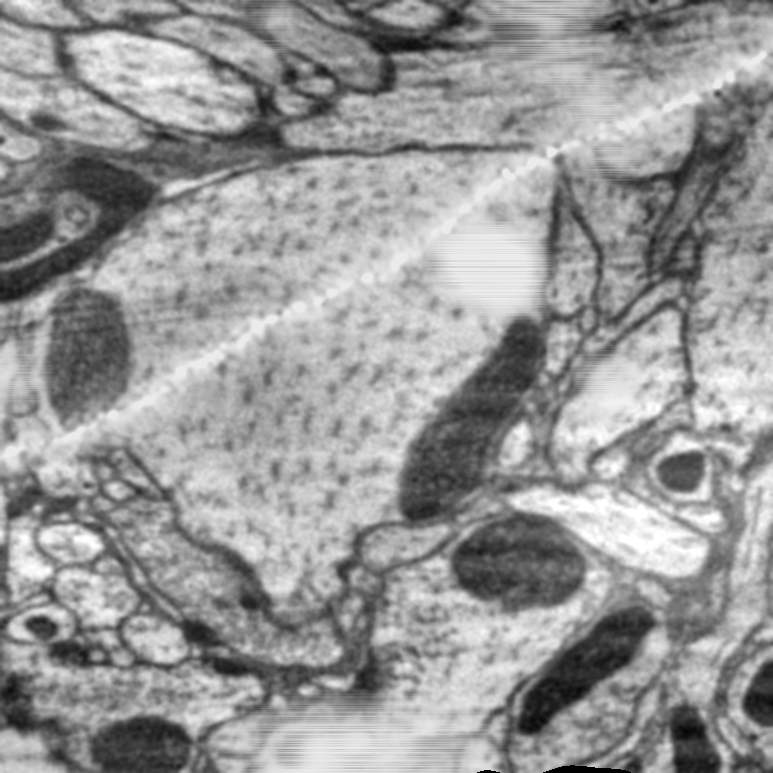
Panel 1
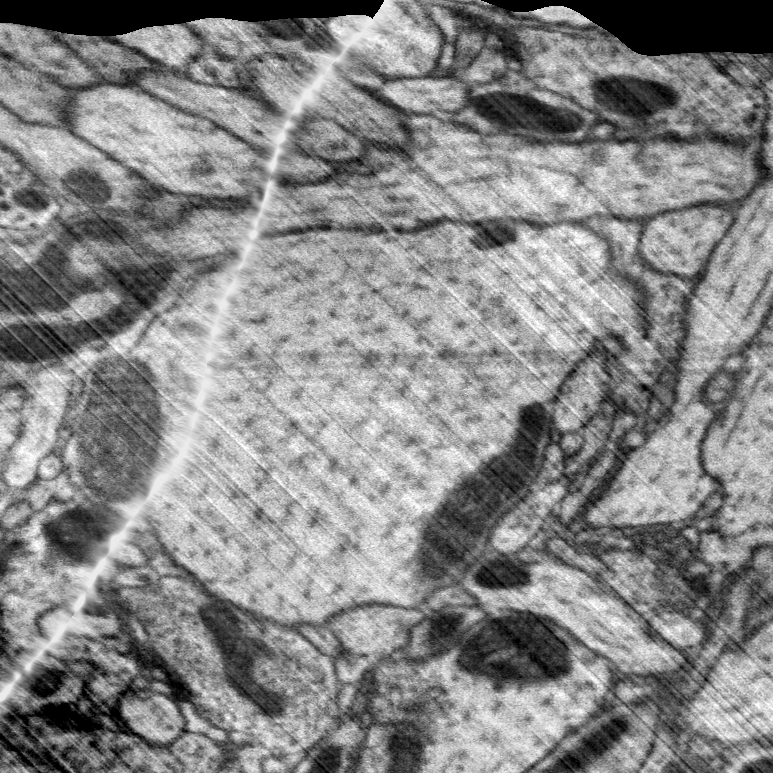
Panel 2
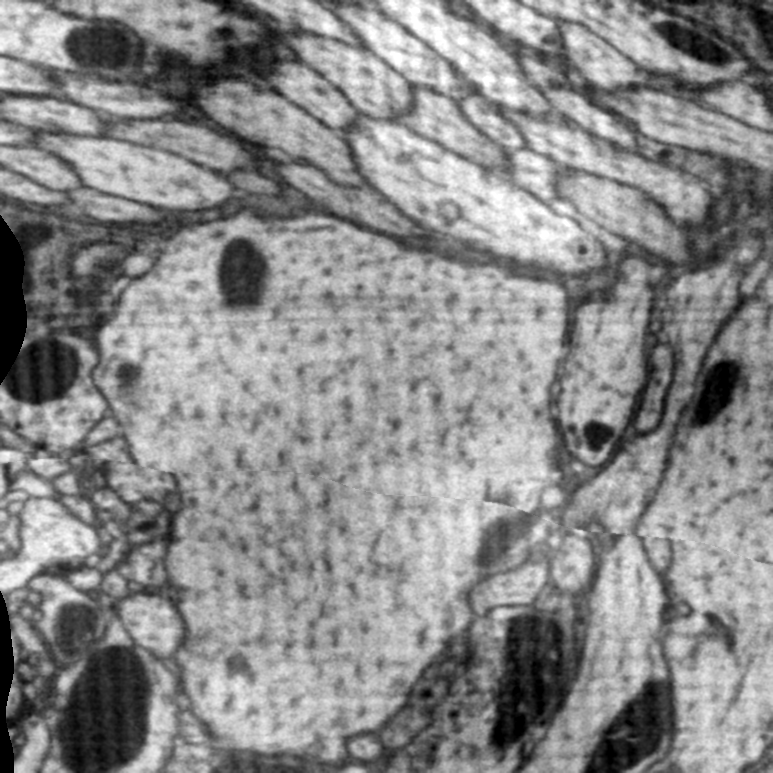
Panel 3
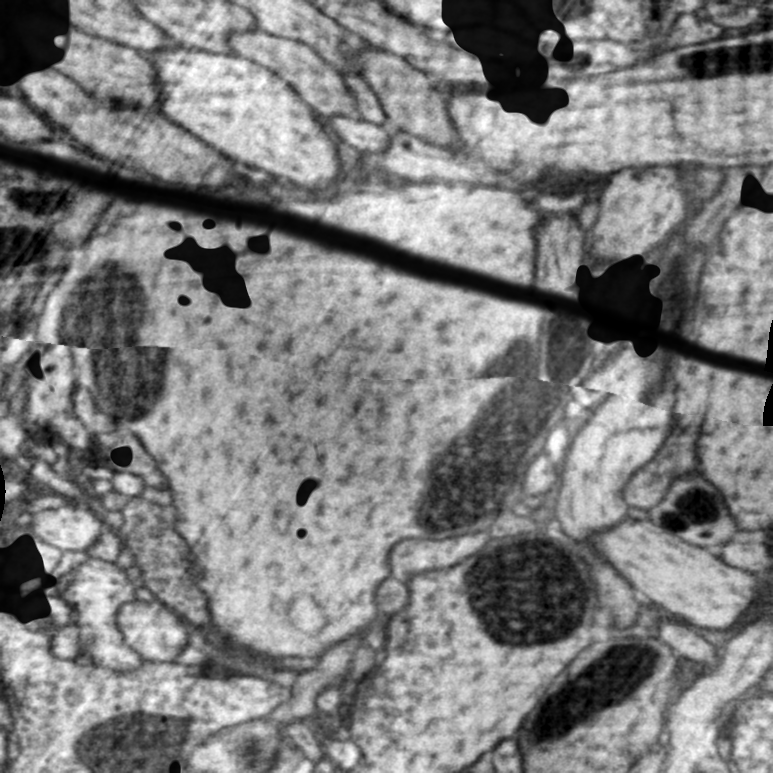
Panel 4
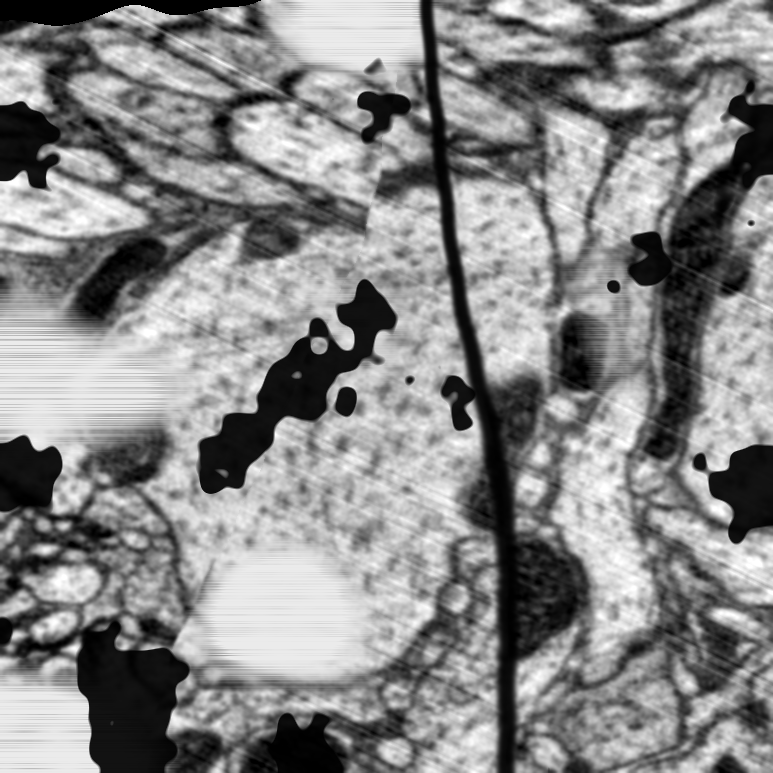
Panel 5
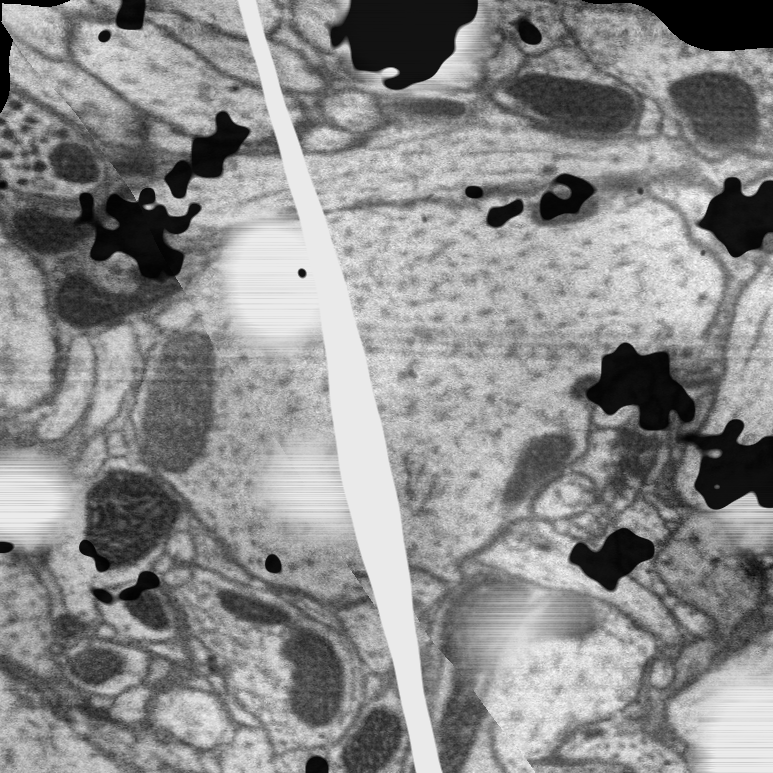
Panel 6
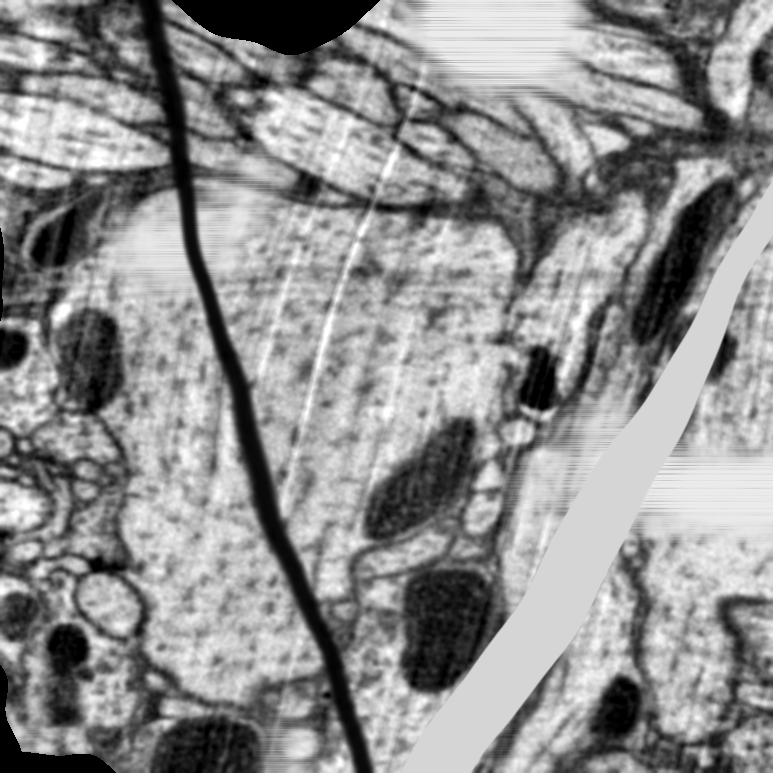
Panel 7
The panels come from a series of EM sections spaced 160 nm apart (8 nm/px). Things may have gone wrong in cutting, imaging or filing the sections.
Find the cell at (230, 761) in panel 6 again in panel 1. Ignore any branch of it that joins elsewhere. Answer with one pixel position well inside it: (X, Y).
(241, 738)

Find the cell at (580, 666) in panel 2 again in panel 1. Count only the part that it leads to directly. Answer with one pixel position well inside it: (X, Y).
(452, 636)

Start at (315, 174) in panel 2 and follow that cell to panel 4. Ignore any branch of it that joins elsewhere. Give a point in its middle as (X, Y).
(367, 137)

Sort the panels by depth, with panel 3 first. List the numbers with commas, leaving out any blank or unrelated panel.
3, 7, 5, 4, 1, 2, 6

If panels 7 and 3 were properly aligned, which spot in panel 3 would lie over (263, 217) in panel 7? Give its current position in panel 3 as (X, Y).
(341, 242)

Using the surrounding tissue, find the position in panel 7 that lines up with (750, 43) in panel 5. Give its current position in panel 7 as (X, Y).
(737, 77)

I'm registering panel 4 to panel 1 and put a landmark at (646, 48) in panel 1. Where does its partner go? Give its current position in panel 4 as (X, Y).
(681, 86)

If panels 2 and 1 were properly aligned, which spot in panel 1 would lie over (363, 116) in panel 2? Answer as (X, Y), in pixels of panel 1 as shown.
(310, 42)

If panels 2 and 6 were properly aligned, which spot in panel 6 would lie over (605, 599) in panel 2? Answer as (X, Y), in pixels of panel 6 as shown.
(645, 585)

